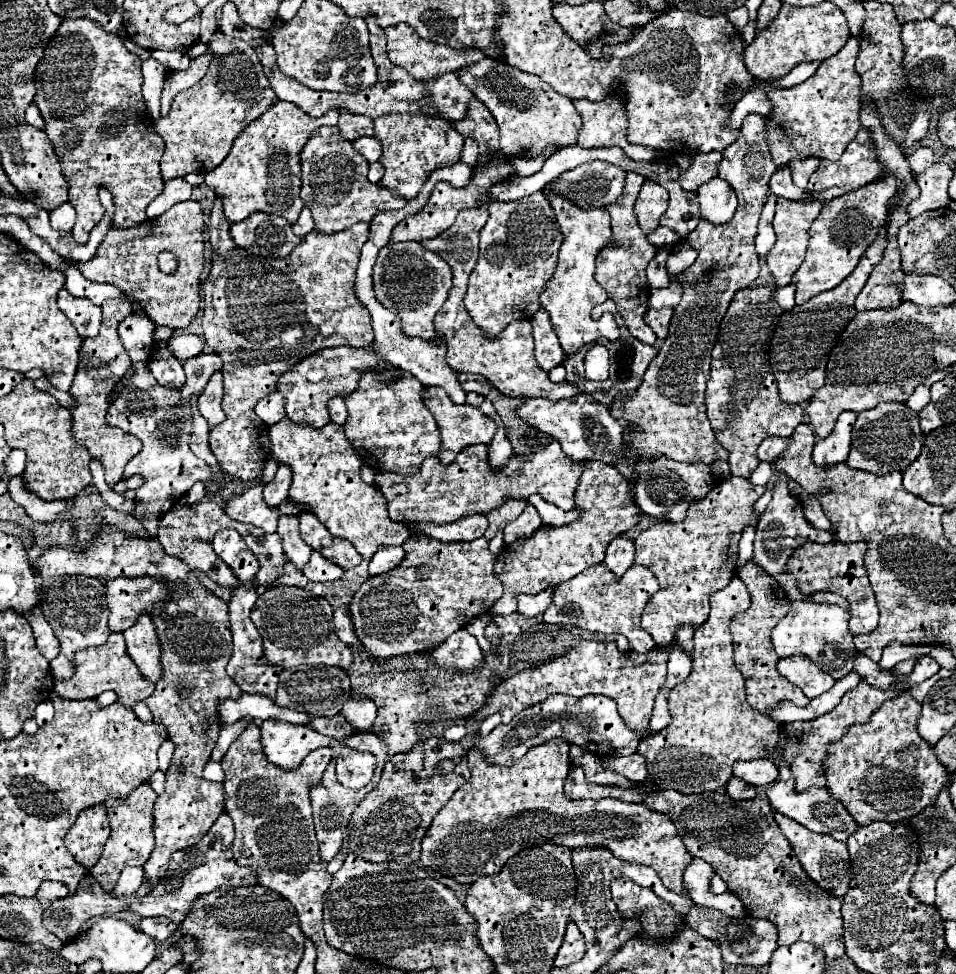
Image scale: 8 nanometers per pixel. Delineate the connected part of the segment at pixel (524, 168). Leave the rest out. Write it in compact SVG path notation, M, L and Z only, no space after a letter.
M544 155L538 157L538 159L512 159L512 163L514 163L514 171L516 171L518 177L526 177L526 175L536 173L536 171L544 165L544 161L546 161Z

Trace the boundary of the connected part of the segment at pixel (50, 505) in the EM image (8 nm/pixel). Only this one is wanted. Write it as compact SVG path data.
M22 489L22 507L36 521L54 521L66 509L64 501L44 501L36 493Z

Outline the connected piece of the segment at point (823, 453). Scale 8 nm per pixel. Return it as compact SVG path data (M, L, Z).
M840 413L832 433L826 439L818 439L814 445L812 461L820 467L826 465L836 465L848 459L850 453L850 431L856 421L856 413Z

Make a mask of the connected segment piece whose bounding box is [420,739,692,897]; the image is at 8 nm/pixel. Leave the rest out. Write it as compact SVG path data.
M552 739L530 749L512 767L488 765L474 749L470 749L466 757L472 777L456 795L452 795L448 805L436 813L430 831L424 835L420 855L424 867L468 885L476 877L498 875L504 863L524 849L524 843L556 843L568 849L596 845L608 849L618 859L652 867L664 887L688 897L682 877L692 855L686 851L672 819L648 809L644 803L634 805L620 799L568 799L562 791L570 769L568 743L564 739Z

